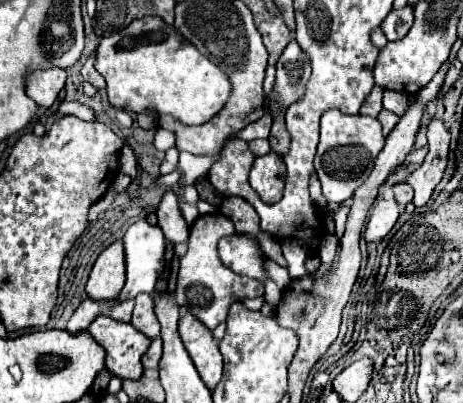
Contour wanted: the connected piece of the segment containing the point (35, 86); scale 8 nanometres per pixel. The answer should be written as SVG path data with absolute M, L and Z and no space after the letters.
M65 69L35 71L27 79L27 95L41 107L51 107L65 85Z

